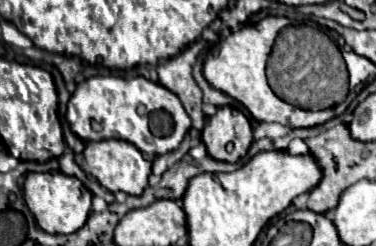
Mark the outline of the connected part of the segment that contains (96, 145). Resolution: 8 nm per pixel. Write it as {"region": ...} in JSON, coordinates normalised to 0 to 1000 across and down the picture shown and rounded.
{"region":[[[261,569],[261,577],[229,577],[229,610],[223,610],[223,667],[218,667],[223,699],[245,707],[271,764],[293,772],[293,780],[335,780],[351,797],[372,797],[383,780],[383,764],[394,756],[394,715],[404,699],[399,659],[378,634],[378,618],[367,618],[367,602],[356,602],[356,585],[335,577],[335,569]]]}

